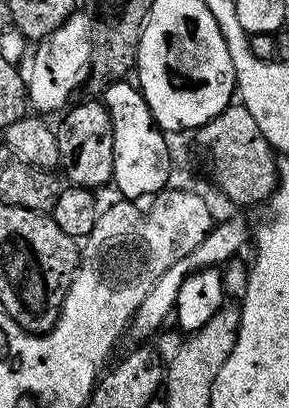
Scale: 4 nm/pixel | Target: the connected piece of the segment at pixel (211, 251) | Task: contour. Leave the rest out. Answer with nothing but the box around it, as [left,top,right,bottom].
[128,219,248,341]

